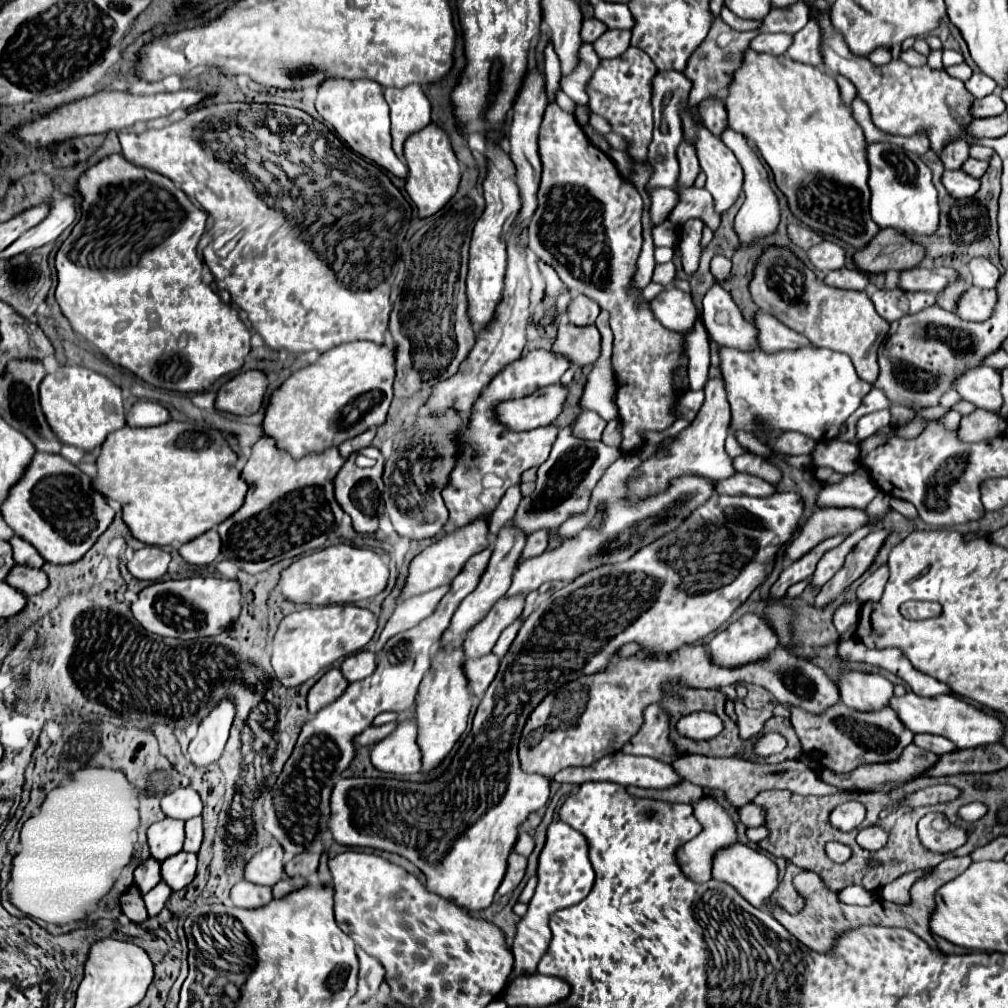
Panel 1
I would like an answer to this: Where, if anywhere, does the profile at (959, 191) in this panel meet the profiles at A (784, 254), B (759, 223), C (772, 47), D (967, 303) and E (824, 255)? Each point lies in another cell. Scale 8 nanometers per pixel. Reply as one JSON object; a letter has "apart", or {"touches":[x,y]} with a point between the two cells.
{"A":"apart","B":"apart","C":"apart","D":"apart","E":"apart"}

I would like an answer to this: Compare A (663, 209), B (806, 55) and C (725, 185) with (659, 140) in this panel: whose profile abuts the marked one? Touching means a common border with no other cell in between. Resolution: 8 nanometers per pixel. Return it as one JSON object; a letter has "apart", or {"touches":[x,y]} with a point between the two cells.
{"A":{"touches":[660,186]},"B":"apart","C":{"touches":[680,122]}}

